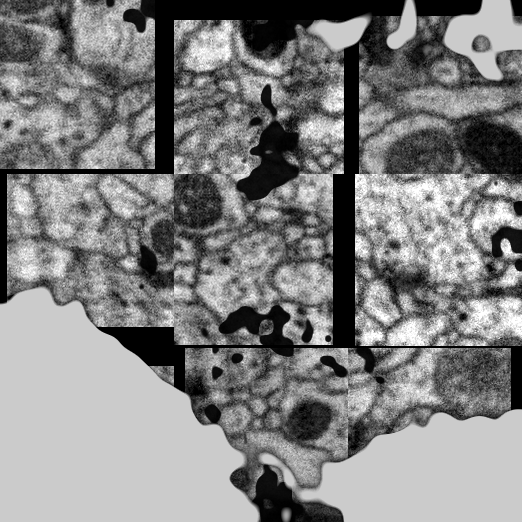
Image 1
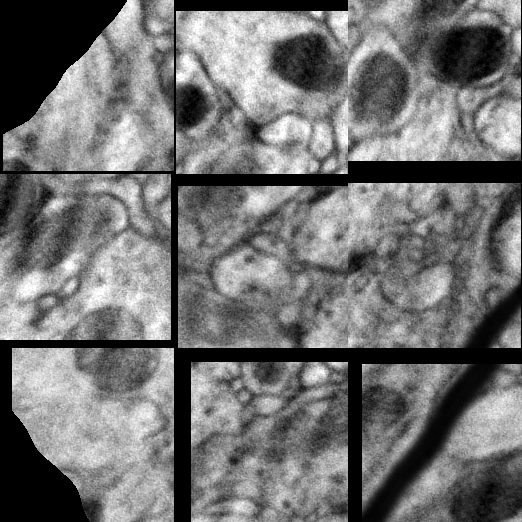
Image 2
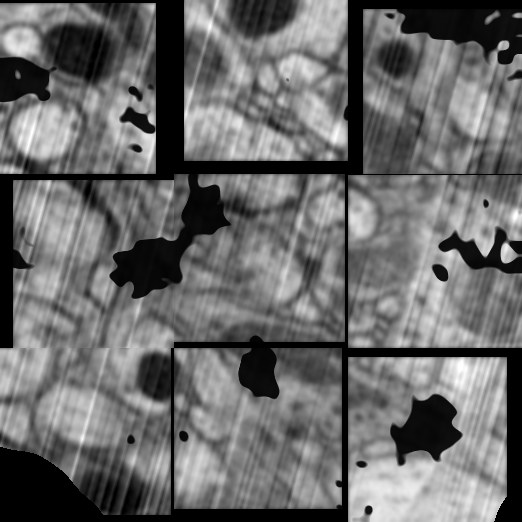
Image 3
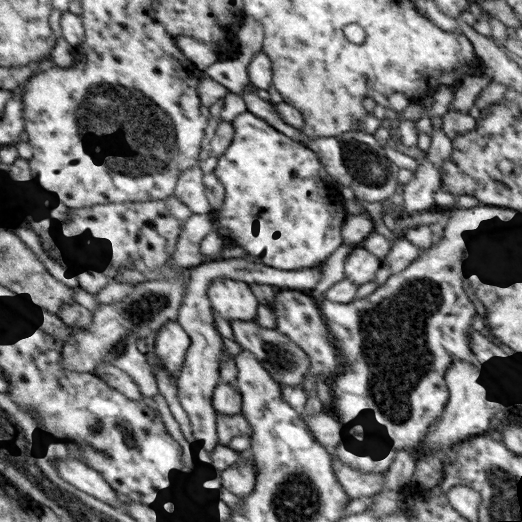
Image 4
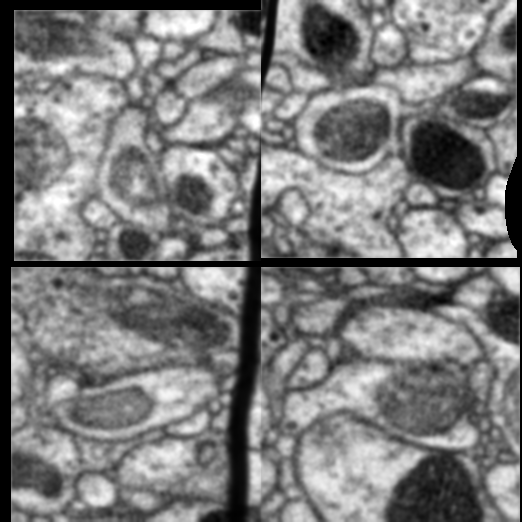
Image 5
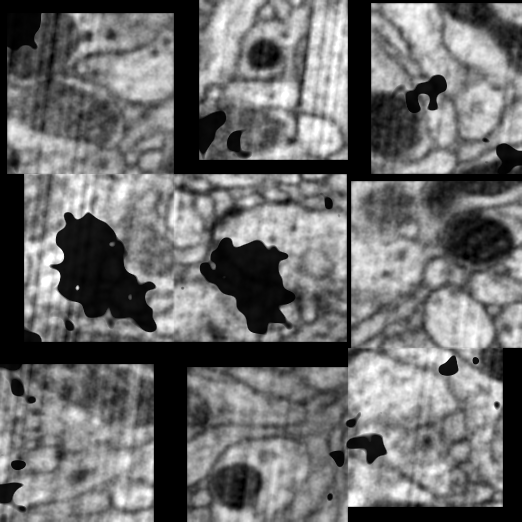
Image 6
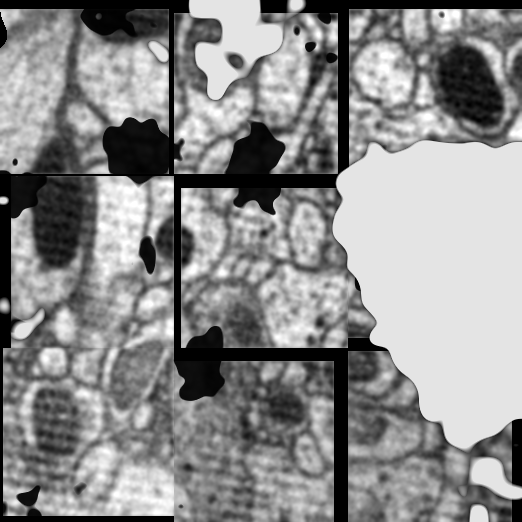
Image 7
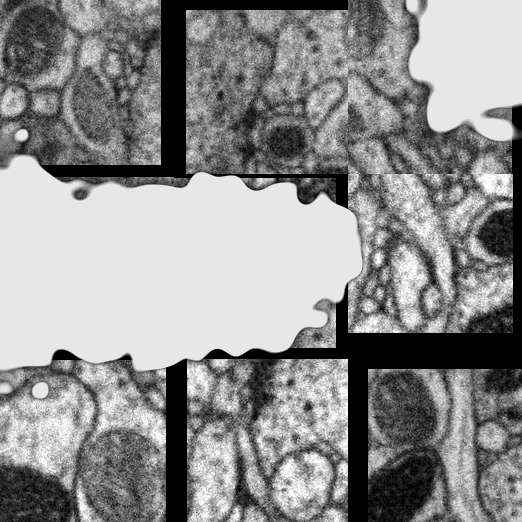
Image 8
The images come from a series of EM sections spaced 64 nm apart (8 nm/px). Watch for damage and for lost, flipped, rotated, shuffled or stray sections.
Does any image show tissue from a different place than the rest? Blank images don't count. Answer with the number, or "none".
4

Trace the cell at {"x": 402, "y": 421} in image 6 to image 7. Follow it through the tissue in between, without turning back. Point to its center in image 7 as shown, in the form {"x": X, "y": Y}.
{"x": 282, "y": 83}

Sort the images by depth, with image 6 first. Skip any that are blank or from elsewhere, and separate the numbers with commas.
6, 3, 2, 5, 7, 8, 1

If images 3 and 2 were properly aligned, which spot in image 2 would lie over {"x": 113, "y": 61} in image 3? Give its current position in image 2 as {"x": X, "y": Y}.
{"x": 439, "y": 67}

